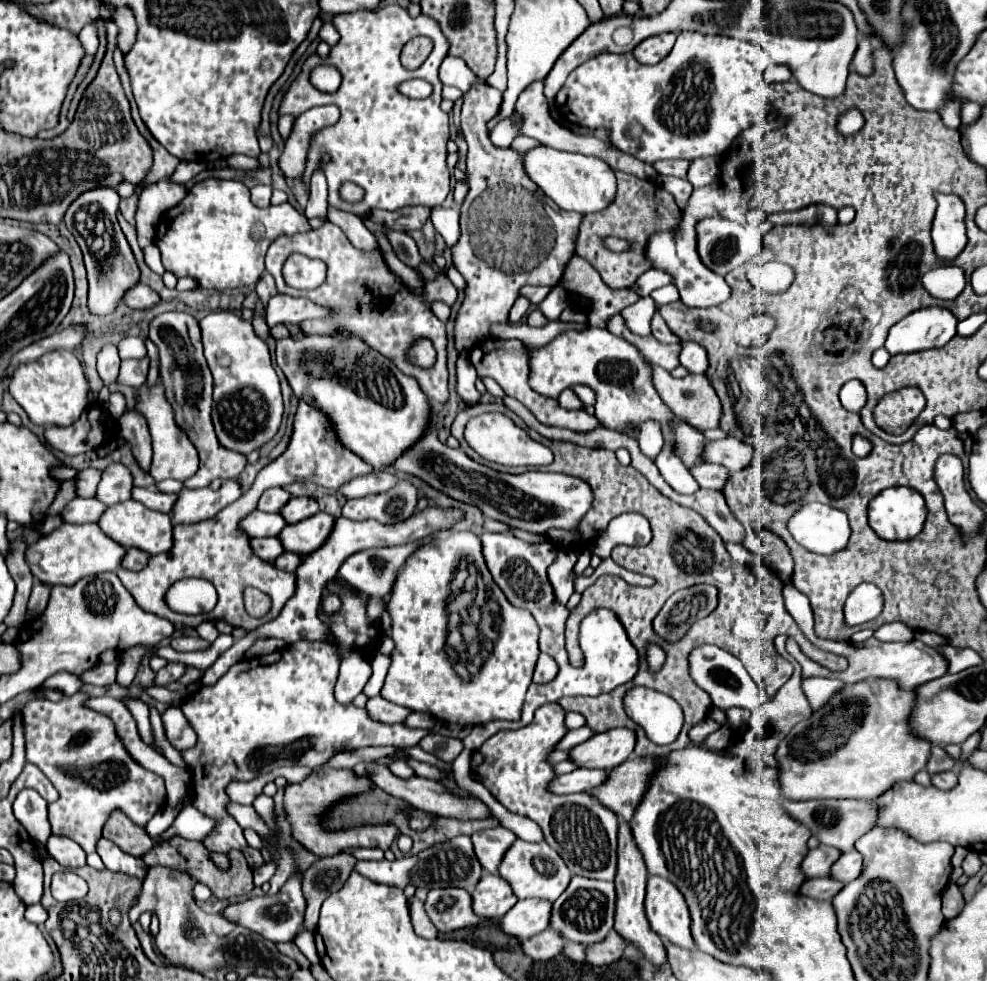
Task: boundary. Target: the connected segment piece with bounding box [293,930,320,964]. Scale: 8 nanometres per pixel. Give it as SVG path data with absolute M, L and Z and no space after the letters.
M303 930L298 933L293 941L312 964L319 964L320 959L315 946L312 932Z

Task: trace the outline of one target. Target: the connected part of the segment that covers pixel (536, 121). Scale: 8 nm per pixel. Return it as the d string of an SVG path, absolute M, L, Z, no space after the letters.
M536 81L528 89L524 89L524 93L520 93L520 99L518 99L516 107L514 107L514 111L518 113L518 131L520 131L520 135L532 137L532 139L540 141L540 145L548 145L548 147L554 147L554 149L560 149L560 151L576 151L576 153L584 153L584 155L596 155L596 157L608 161L610 167L620 169L620 171L626 171L626 173L632 173L632 175L640 177L640 179L654 181L658 177L658 173L654 171L652 165L648 165L644 161L638 161L636 157L626 155L622 151L614 151L614 149L610 149L608 143L600 141L596 137L580 137L580 135L574 135L572 131L568 131L560 123L556 123L550 117L550 113L548 113L548 103L546 103L546 97L544 97L542 89L544 89L542 81Z

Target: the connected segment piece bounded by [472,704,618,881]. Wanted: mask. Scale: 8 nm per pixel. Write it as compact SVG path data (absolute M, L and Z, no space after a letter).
M558 704L542 705L536 709L530 725L516 731L500 731L476 749L472 755L472 771L510 813L526 815L542 827L546 843L552 849L558 849L556 853L572 873L612 881L616 875L616 815L596 803L588 793L552 795L546 789L556 777L552 765L546 763L546 755L564 737L564 733L564 709L560 709Z

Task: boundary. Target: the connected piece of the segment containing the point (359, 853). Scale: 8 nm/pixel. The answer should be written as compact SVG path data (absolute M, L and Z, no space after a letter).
M352 849L350 851L356 859L382 859L384 851L380 849Z

